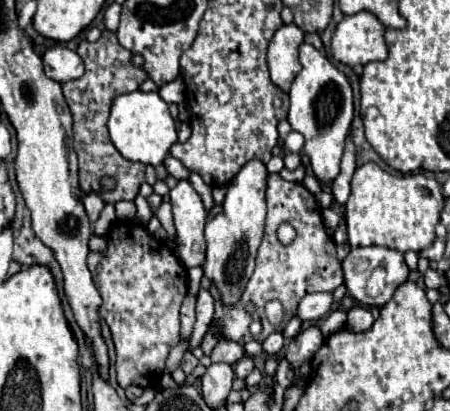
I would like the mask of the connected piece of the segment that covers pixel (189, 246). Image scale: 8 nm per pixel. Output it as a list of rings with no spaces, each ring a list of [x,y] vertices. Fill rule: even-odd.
[[[177,181],[169,195],[177,229],[177,257],[185,267],[203,265],[205,261],[203,227],[207,223],[205,205],[189,181]]]

